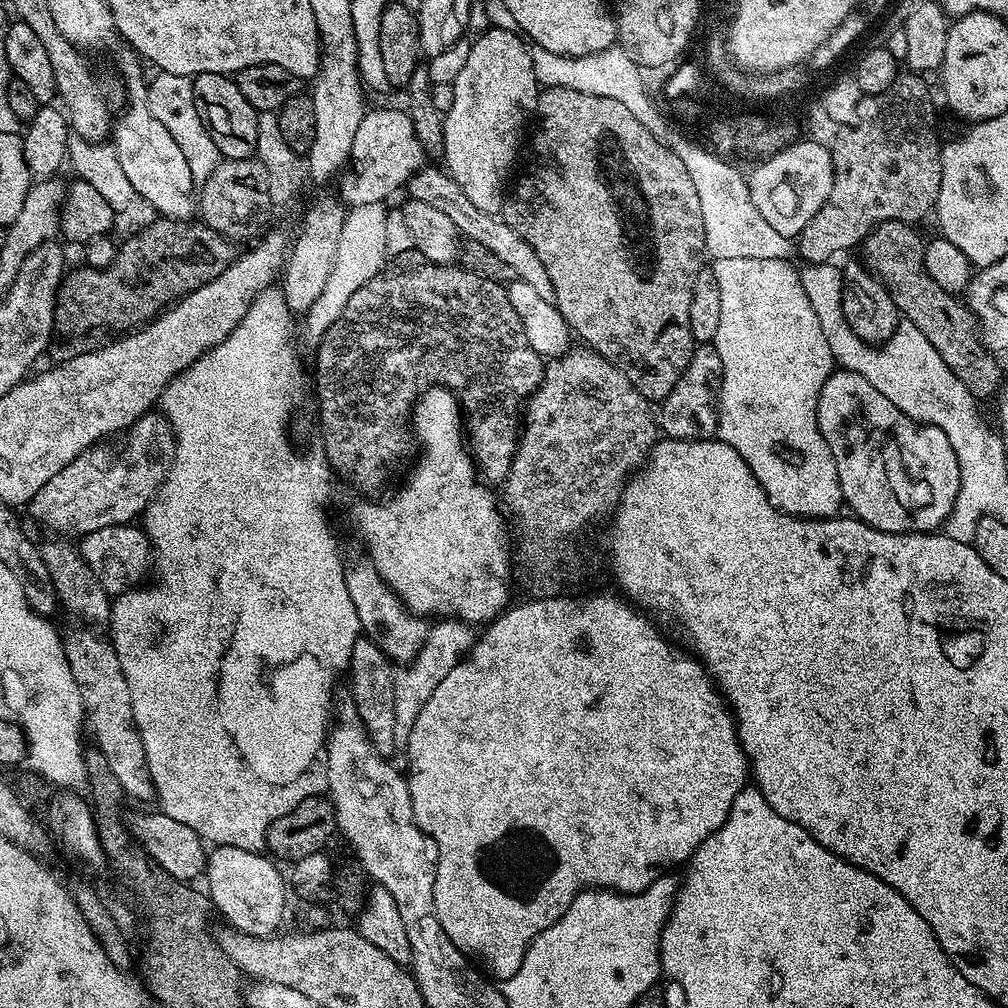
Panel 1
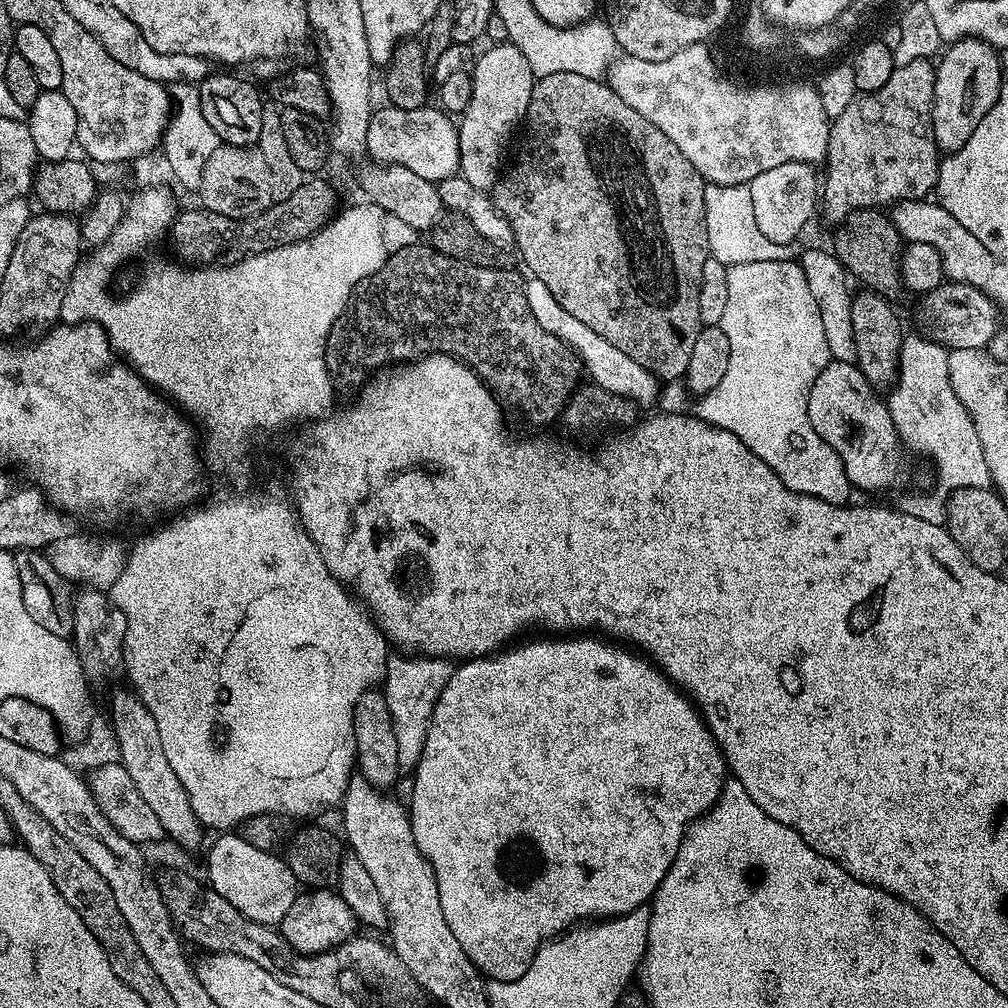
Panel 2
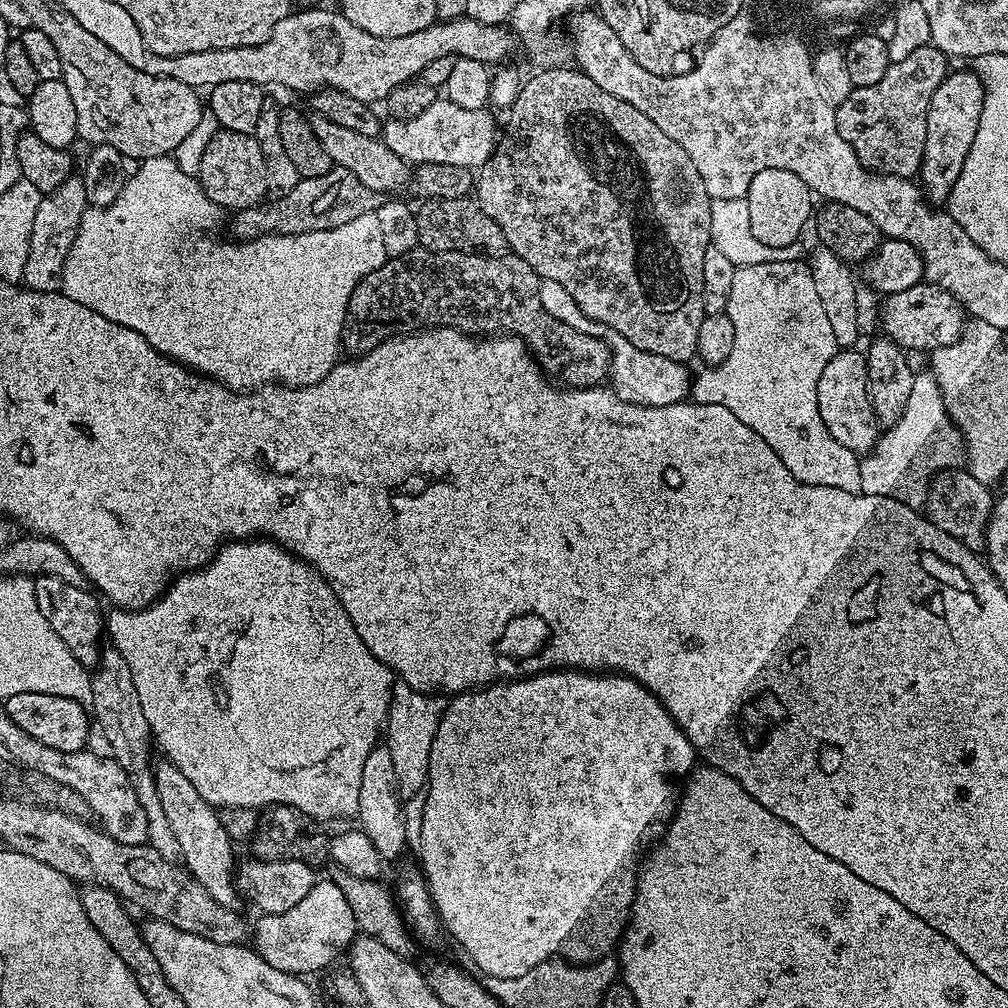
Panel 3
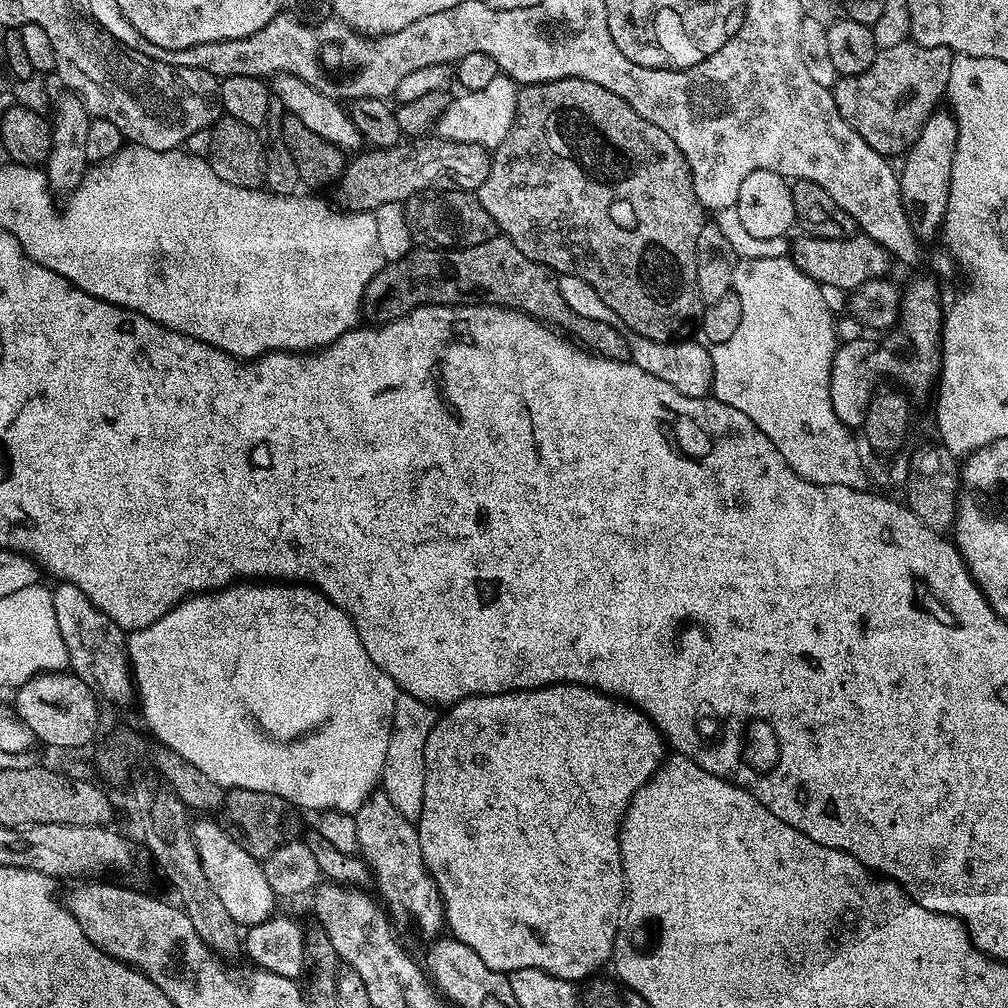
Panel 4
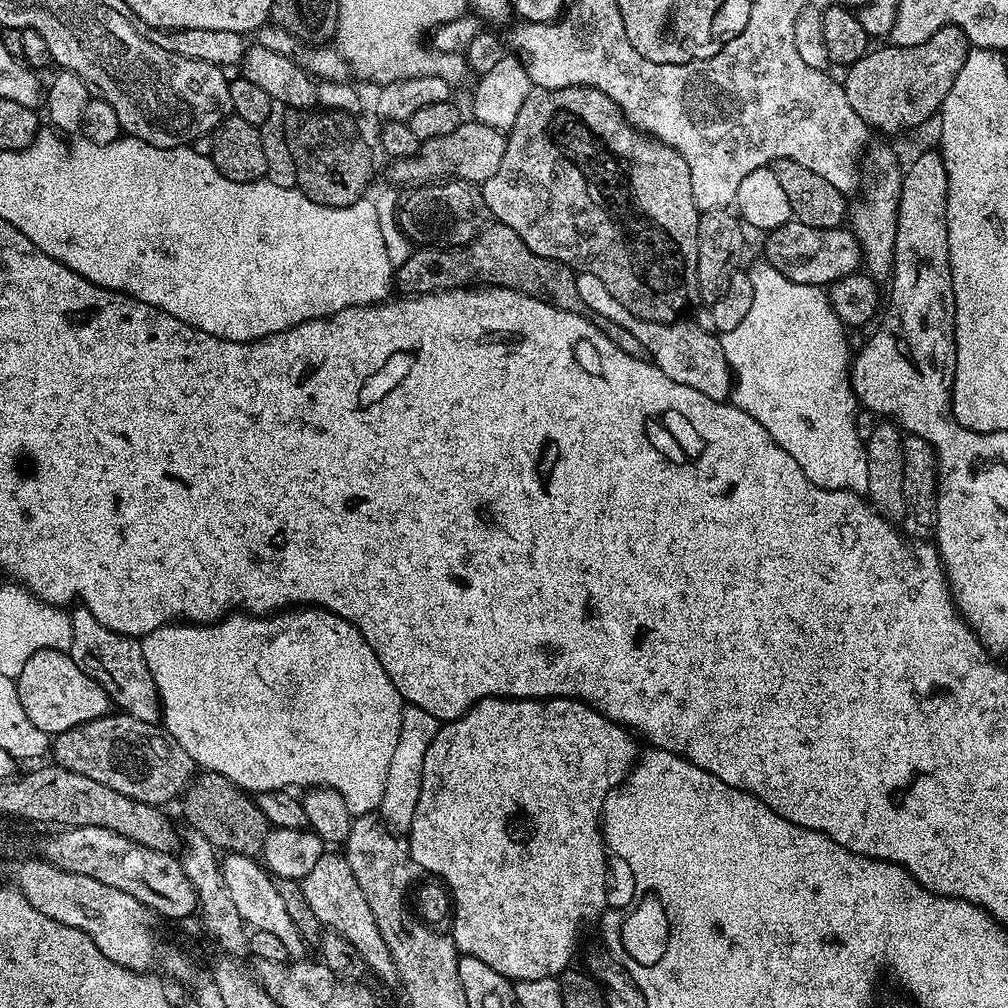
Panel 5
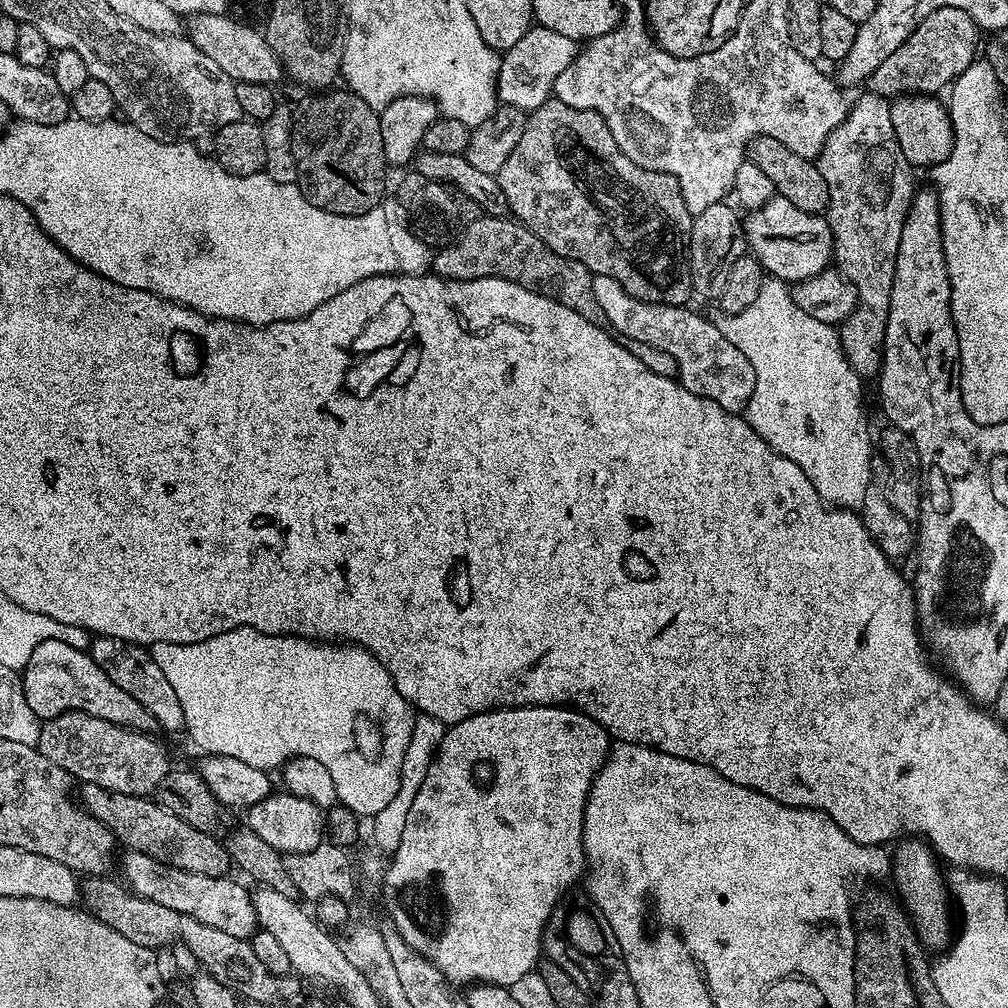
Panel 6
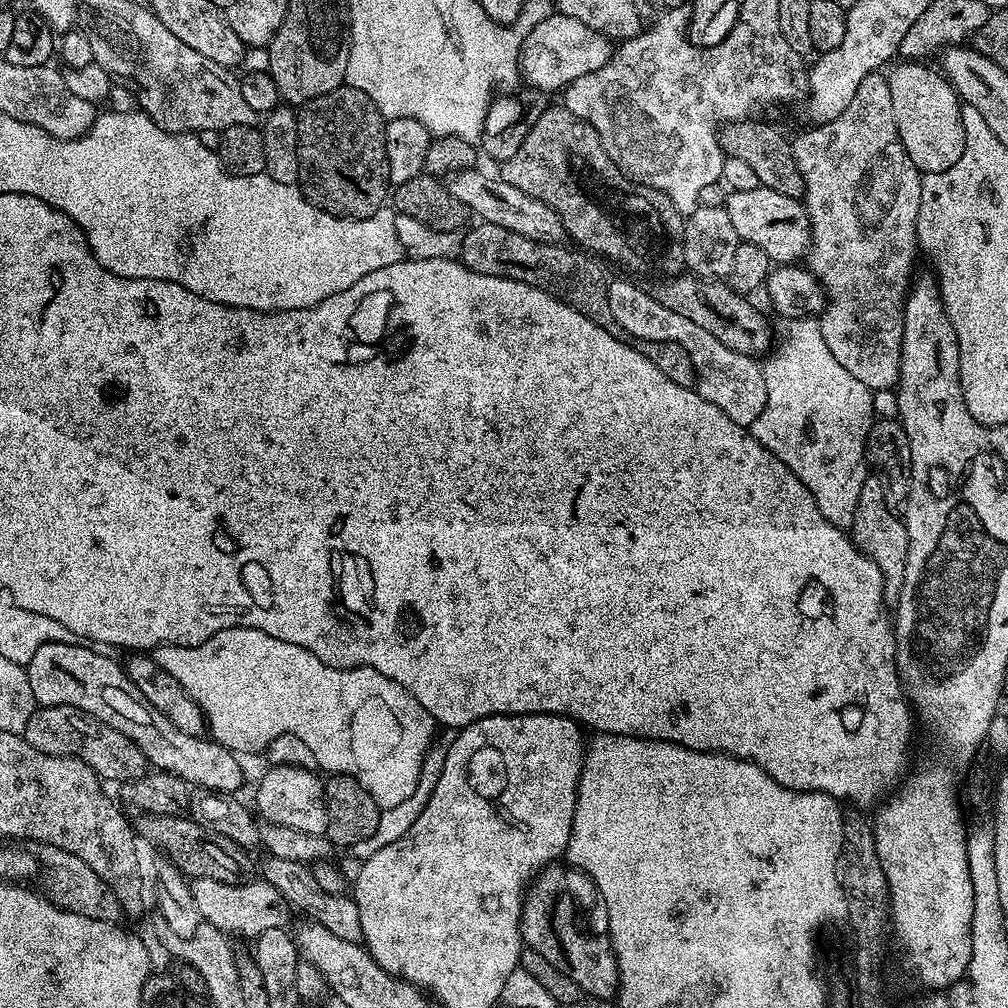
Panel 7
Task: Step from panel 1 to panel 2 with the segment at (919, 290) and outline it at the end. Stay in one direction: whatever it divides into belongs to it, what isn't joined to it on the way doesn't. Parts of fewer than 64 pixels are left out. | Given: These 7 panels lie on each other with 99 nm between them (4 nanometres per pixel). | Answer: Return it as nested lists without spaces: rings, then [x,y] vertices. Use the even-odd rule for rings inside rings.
[[[859,208],[848,215],[835,232],[836,257],[843,262],[845,273],[853,281],[861,280],[865,289],[879,292],[885,298],[893,298],[892,296],[902,292],[899,261],[902,237],[894,226],[891,215],[885,214],[879,208]]]

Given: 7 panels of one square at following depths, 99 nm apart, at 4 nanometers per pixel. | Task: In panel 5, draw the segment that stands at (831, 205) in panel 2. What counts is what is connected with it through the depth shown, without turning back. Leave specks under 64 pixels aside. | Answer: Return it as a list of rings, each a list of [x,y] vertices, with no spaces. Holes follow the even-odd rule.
[[[947,24],[942,30],[938,30],[926,42],[909,48],[876,48],[864,53],[858,62],[847,65],[845,76],[842,76],[846,102],[854,106],[854,114],[862,118],[869,129],[880,132],[904,132],[907,128],[916,128],[924,124],[928,119],[935,117],[940,111],[940,104],[946,98],[950,86],[954,86],[954,78],[958,78],[958,70],[962,70],[962,62],[966,62],[966,54],[969,50],[966,34],[953,24]]]

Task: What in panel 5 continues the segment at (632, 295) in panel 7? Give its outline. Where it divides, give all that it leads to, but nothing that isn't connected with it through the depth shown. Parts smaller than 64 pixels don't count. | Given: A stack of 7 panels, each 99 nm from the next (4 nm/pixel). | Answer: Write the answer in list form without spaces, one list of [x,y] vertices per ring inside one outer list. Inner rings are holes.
[[[576,272],[576,286],[578,298],[586,302],[588,312],[592,316],[610,318],[610,322],[618,322],[638,342],[642,342],[645,353],[652,363],[656,364],[666,374],[666,378],[674,378],[674,382],[682,382],[682,386],[690,386],[690,390],[698,390],[698,394],[706,394],[706,398],[727,401],[732,395],[734,373],[732,367],[726,362],[726,354],[720,345],[720,336],[707,327],[699,328],[696,324],[687,324],[687,319],[681,318],[675,324],[659,324],[638,318],[606,290],[605,284],[595,274]]]

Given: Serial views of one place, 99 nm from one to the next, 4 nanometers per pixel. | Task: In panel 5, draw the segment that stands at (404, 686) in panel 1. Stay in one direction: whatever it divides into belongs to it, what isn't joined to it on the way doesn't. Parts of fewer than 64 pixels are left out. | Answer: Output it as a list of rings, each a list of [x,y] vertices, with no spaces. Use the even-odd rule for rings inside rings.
[[[407,705],[403,712],[402,728],[398,734],[397,749],[390,758],[389,773],[386,774],[386,790],[380,807],[381,817],[393,831],[406,832],[412,827],[414,810],[417,809],[418,794],[421,793],[422,765],[426,750],[437,733],[440,722],[421,707]]]

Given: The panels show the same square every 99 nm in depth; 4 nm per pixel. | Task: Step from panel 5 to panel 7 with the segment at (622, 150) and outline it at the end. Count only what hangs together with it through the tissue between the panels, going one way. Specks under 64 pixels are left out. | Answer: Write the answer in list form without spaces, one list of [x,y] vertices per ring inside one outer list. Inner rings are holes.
[[[549,106],[538,118],[538,122],[534,122],[522,146],[518,146],[518,154],[503,161],[499,168],[499,179],[510,182],[510,186],[518,186],[522,194],[530,194],[546,202],[546,206],[550,206],[558,214],[570,240],[572,236],[571,243],[583,251],[595,254],[605,261],[613,260],[628,272],[649,272],[656,276],[652,278],[675,276],[684,268],[685,217],[680,215],[680,211],[666,194],[653,188],[643,188],[641,184],[634,184],[626,179],[622,170],[618,170],[614,162],[610,162],[610,154],[602,150],[602,142],[594,126],[575,116],[570,109]]]

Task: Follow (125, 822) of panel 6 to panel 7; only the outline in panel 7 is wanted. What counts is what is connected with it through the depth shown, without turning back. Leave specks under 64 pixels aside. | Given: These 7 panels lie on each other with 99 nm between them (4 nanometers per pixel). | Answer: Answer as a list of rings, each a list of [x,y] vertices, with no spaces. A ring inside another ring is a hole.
[[[144,814],[135,821],[134,827],[141,841],[149,840],[154,847],[161,848],[168,855],[165,857],[188,878],[217,880],[227,884],[242,884],[249,879],[249,853],[234,842],[230,842],[230,838],[222,838],[222,834],[214,834],[194,818],[184,814],[177,816]]]

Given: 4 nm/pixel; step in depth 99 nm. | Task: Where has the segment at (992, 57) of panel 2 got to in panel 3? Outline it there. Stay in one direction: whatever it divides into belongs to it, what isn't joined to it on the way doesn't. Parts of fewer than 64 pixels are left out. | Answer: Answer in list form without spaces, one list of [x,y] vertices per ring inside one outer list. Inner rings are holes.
[[[971,70],[949,71],[942,86],[934,90],[934,98],[930,98],[930,110],[926,114],[926,150],[918,173],[918,183],[929,204],[947,205],[954,182],[958,182],[958,174],[962,174],[962,162],[966,162],[966,154],[970,154],[970,142],[974,142],[974,134],[978,131],[983,101],[984,87]]]

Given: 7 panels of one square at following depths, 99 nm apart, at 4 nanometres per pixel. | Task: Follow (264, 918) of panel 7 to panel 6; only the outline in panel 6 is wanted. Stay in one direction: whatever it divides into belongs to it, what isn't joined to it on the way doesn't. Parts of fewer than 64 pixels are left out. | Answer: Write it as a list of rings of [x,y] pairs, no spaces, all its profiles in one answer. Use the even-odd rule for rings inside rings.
[[[135,850],[123,854],[122,880],[137,896],[150,898],[162,906],[170,906],[170,910],[184,912],[206,926],[214,926],[214,930],[226,930],[226,934],[234,934],[234,938],[248,940],[257,931],[253,893],[249,890],[247,892],[242,885],[224,876],[203,876],[181,868],[171,868],[168,864],[150,858],[150,854]]]

